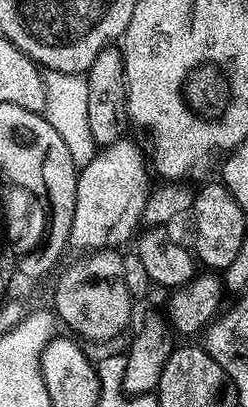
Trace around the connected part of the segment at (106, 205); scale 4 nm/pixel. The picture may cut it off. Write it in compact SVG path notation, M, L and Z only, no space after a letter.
M122 138L114 142L114 144L106 144L100 150L96 151L94 157L91 158L91 162L79 169L77 174L77 189L75 190L75 218L71 218L71 234L69 239L71 241L72 247L77 247L81 249L77 250L117 250L122 246L120 244L125 244L134 239L138 235L139 227L142 223L141 215L145 209L145 203L149 197L151 191L151 183L149 184L149 172L151 176L151 168L147 163L147 156L141 153L141 148L136 144L135 141L129 140L130 138Z

